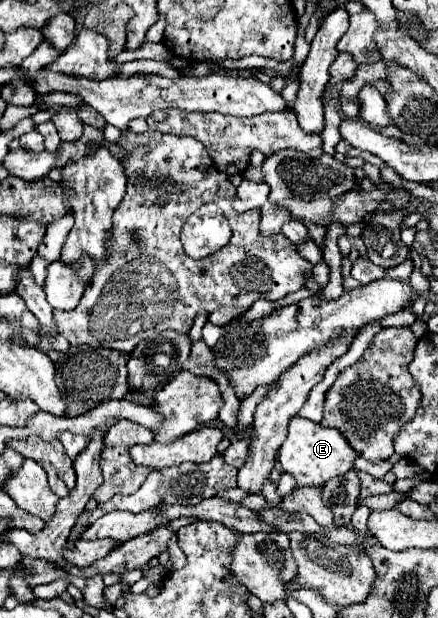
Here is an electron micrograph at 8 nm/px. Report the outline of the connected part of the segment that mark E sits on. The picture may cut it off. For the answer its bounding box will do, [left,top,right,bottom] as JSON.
[278,417,356,487]

